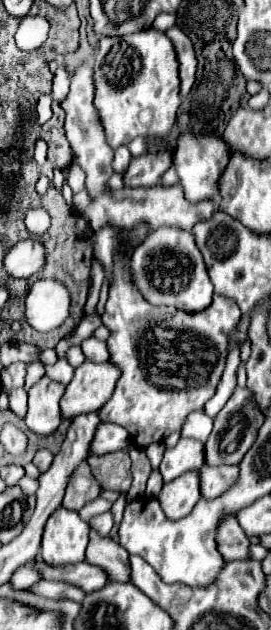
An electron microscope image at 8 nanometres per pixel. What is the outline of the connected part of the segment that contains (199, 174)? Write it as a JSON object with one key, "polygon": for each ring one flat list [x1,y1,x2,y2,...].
{"polygon":[[186,131,178,135,176,139,176,149,172,153,174,167,178,171,180,183,184,187,186,199,190,201,202,201,202,199,212,199,218,193,218,177,224,171,228,163,228,145,220,135,214,133,196,133,196,131]]}

